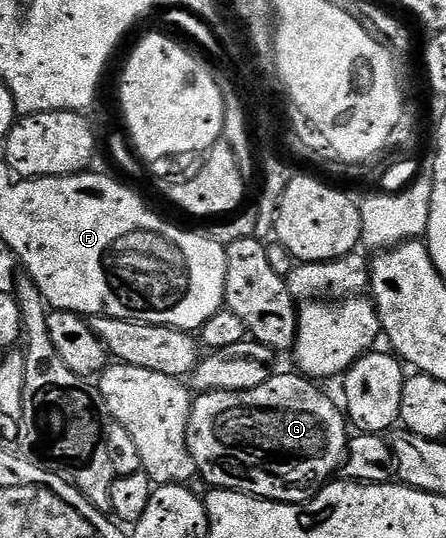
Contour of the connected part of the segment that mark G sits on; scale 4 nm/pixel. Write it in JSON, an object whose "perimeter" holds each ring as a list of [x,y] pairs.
{"perimeter":[[[275,373],[263,384],[248,391],[208,391],[200,394],[192,402],[187,444],[189,445],[189,453],[195,462],[196,472],[201,476],[201,479],[203,475],[205,482],[211,483],[207,485],[224,491],[240,491],[246,495],[255,495],[258,499],[271,499],[275,503],[305,503],[334,476],[331,475],[334,471],[336,474],[342,468],[349,442],[349,423],[341,410],[340,404],[338,402],[335,404],[321,388],[314,387],[314,385],[319,385],[312,382],[310,378],[299,373],[294,374],[280,375],[280,373]]]}

